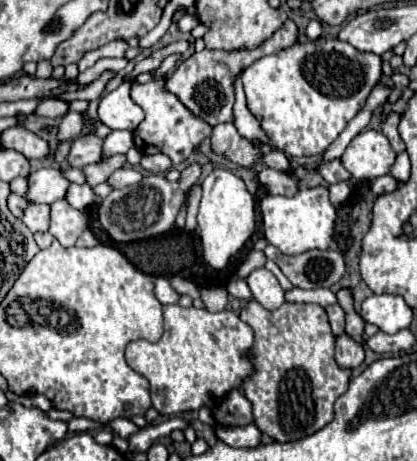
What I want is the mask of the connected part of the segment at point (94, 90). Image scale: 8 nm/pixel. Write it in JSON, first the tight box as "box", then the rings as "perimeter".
{"box":[58,70,116,102],"perimeter":[[[106,70],[104,74],[100,74],[94,82],[86,84],[84,88],[74,90],[74,92],[62,92],[62,94],[58,94],[58,98],[60,98],[60,100],[66,100],[66,102],[72,102],[72,100],[88,100],[88,102],[98,100],[98,98],[100,98],[100,94],[104,92],[106,84],[108,84],[114,76],[116,76],[116,72]]]}

